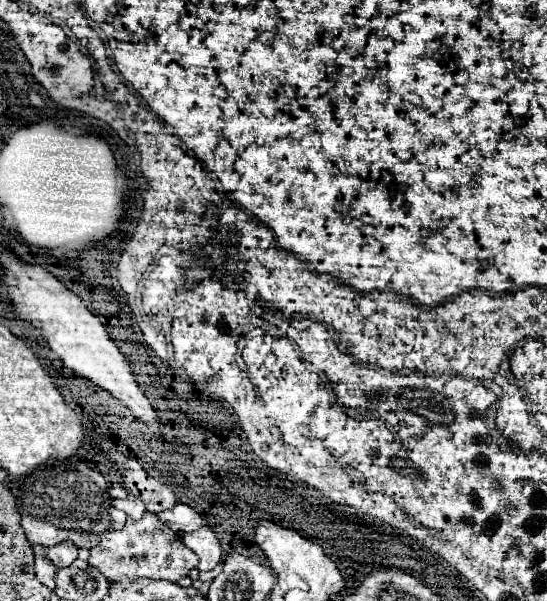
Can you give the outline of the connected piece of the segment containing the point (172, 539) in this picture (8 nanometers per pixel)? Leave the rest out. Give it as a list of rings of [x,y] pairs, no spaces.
[[[145,513],[139,521],[127,519],[125,527],[119,531],[105,531],[99,537],[97,547],[91,549],[91,557],[87,563],[101,571],[109,581],[149,577],[175,583],[181,577],[187,577],[189,571],[197,567],[199,557],[191,549],[187,549],[181,541],[181,535],[161,523],[157,515]]]

